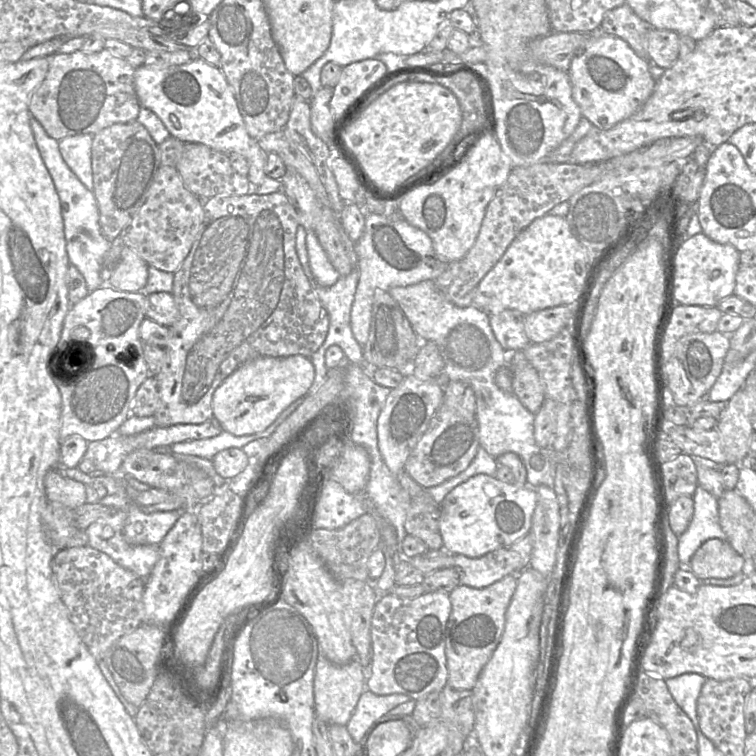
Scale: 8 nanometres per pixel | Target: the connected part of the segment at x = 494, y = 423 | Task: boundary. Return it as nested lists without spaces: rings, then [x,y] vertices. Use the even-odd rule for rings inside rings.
[[[424,280],[408,286],[393,287],[390,295],[398,302],[421,342],[433,342],[443,359],[443,371],[437,379],[444,386],[446,381],[461,381],[468,384],[476,397],[476,419],[480,447],[469,466],[445,482],[427,489],[441,504],[445,496],[469,478],[485,474],[494,476],[499,466],[497,457],[513,452],[523,461],[527,471],[527,485],[537,488],[546,485],[553,488],[556,469],[556,452],[549,447],[540,447],[534,437],[535,414],[527,410],[513,393],[503,391],[495,382],[499,368],[508,365],[508,352],[496,339],[490,315],[481,309],[469,306],[458,307],[445,296],[434,280]]]

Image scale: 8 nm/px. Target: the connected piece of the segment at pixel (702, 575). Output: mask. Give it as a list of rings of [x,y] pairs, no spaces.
[[[712,538],[693,554],[689,568],[699,580],[727,579],[741,572],[744,561],[727,540]]]

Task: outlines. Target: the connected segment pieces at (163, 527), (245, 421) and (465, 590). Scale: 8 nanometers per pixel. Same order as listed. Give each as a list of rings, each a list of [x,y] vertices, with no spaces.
[[[130,500],[123,537],[130,545],[160,545],[181,512],[172,510],[149,513]]]
[[[292,355],[288,357],[256,357],[238,367],[230,376],[225,378],[222,383],[217,387],[212,396],[212,411],[213,417],[216,418],[221,425],[221,429],[225,430],[234,436],[244,436],[256,434],[267,429],[277,417],[293,402],[295,402],[300,397],[304,396],[309,388],[311,387],[315,378],[315,368],[310,359],[310,357],[305,357],[302,355]]]
[[[510,574],[485,588],[458,585],[449,593],[451,613],[446,625],[445,654],[448,669],[448,683],[456,690],[472,691],[478,677],[497,647],[505,627],[505,614],[517,585],[517,575]]]

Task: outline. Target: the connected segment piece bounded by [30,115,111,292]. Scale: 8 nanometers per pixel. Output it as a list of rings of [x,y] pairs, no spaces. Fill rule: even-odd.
[[[31,115],[30,124],[36,146],[59,196],[64,223],[66,251],[70,266],[74,266],[82,274],[89,292],[95,291],[105,285],[102,261],[111,245],[111,242],[101,233],[99,211],[95,196],[92,191],[83,185],[63,160],[59,151],[59,141],[50,137],[42,125]]]

